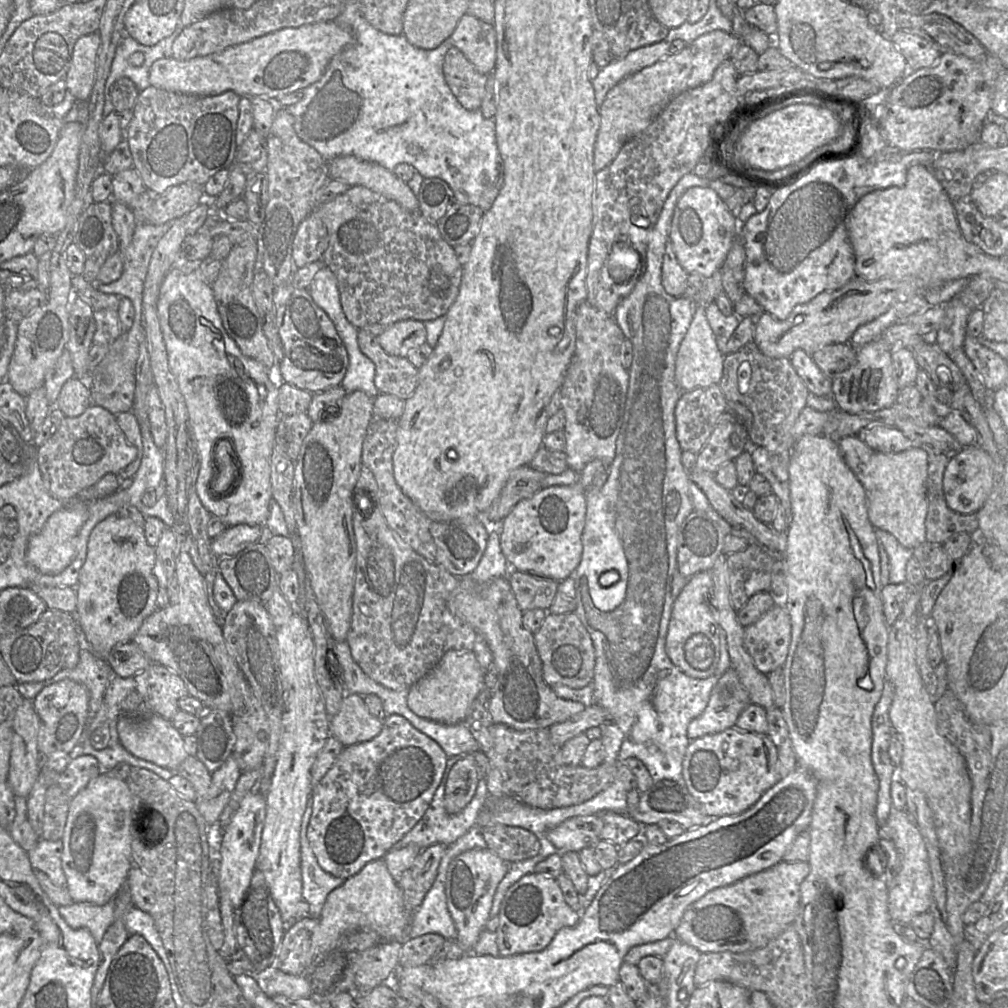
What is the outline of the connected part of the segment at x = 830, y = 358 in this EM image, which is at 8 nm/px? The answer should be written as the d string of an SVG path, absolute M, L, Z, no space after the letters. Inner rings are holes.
M850 343L832 344L820 348L811 357L822 373L833 379L855 363L857 348Z

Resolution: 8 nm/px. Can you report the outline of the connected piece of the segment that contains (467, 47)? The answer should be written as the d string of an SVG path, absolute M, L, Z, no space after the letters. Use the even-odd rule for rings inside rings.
M465 13L458 21L450 39L452 45L465 55L479 73L489 75L493 72L496 63L496 33L492 24Z

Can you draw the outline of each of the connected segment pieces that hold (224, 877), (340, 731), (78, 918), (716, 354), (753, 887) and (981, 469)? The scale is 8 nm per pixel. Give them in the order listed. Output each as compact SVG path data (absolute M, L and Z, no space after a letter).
M258 792L241 801L230 823L224 828L219 849L220 865L217 872L219 908L220 902L223 899L228 899L235 910L248 889L259 855L265 816L265 794Z
M345 694L338 713L330 717L330 735L337 738L344 747L372 740L381 732L382 728L383 721L369 712L364 696L359 694Z
M114 900L101 906L91 902L74 902L60 906L58 911L71 928L87 928L99 946L106 930L114 921L115 907Z
M696 307L689 328L680 342L675 360L675 378L683 391L718 385L723 371L724 356L718 349L707 321L705 308Z
M781 861L733 884L716 888L686 909L673 935L701 953L723 951L742 953L762 948L793 924L800 906L800 886L809 872L808 862Z
M977 444L957 448L950 454L943 475L943 493L948 507L960 514L976 513L985 504L993 490L993 460Z

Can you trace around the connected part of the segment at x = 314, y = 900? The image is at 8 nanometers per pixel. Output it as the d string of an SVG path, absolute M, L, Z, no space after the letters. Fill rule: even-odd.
M310 797L300 830L302 896L309 904L311 913L319 918L328 895L341 886L345 879L327 873L317 861L307 838L312 810L312 797Z

